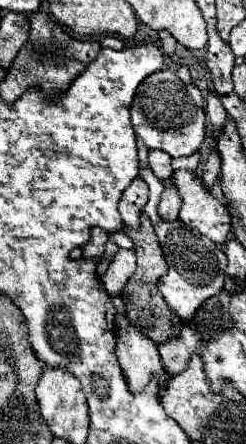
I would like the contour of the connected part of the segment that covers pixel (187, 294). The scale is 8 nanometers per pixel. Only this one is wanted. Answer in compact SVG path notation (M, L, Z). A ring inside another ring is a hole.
M141 167L139 177L149 185L149 203L145 205L143 211L151 219L151 225L153 225L157 237L159 237L165 261L169 265L167 275L159 279L159 291L163 293L167 305L179 317L189 321L189 319L193 319L195 311L203 305L205 299L221 293L223 279L225 279L223 273L225 273L225 267L227 267L227 257L215 243L211 243L201 233L189 229L181 221L163 221L161 217L157 217L157 203L159 203L159 195L163 193L165 185L153 175L153 171L149 167Z

